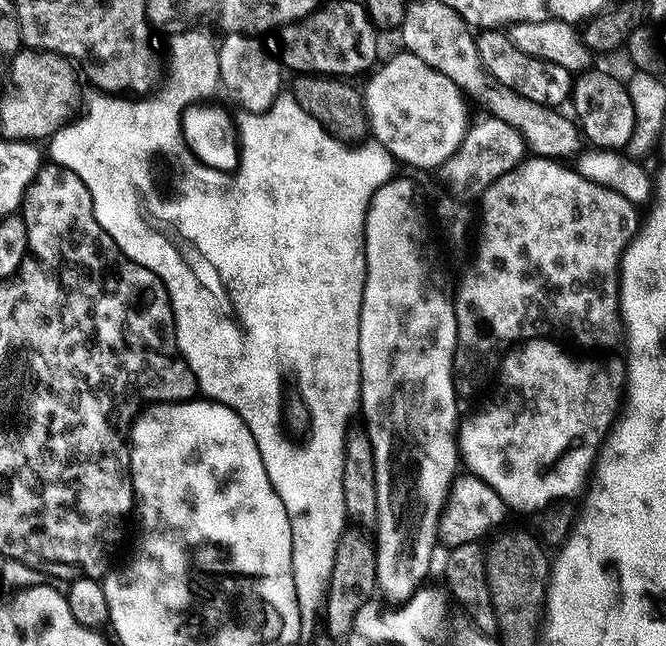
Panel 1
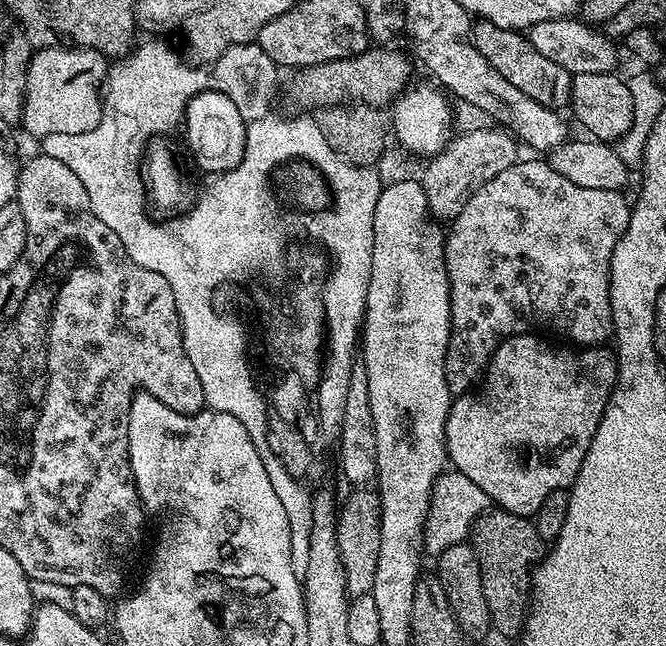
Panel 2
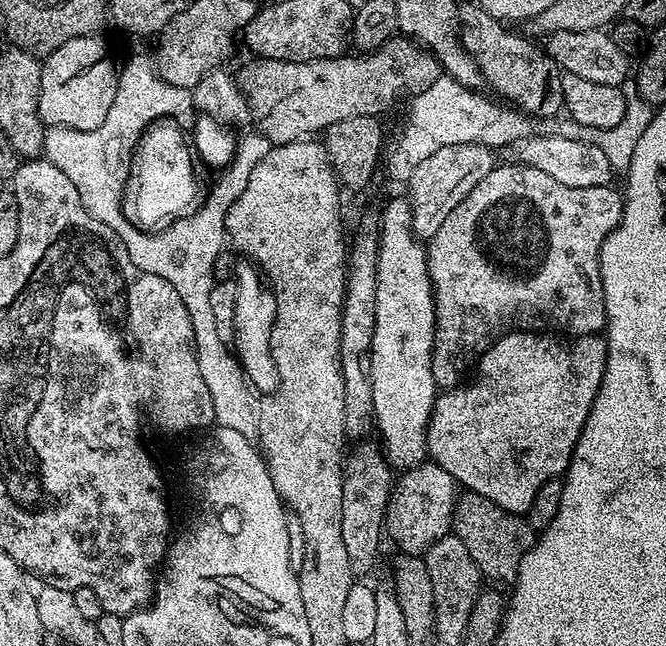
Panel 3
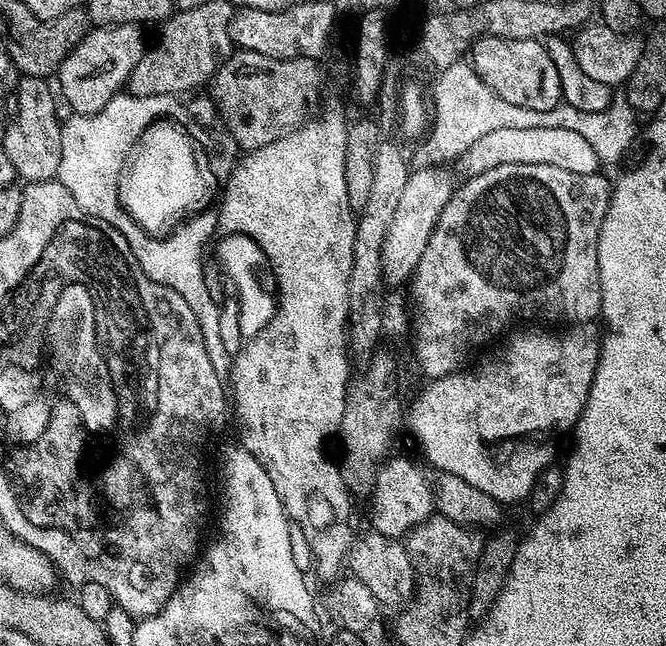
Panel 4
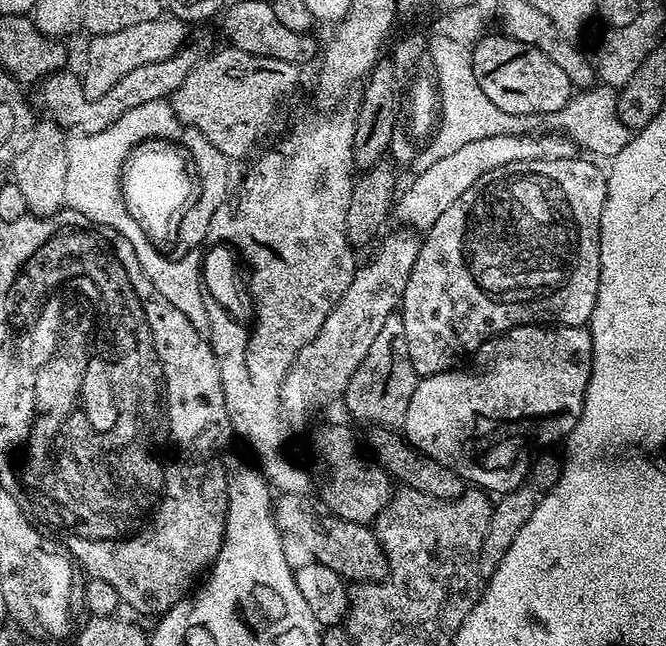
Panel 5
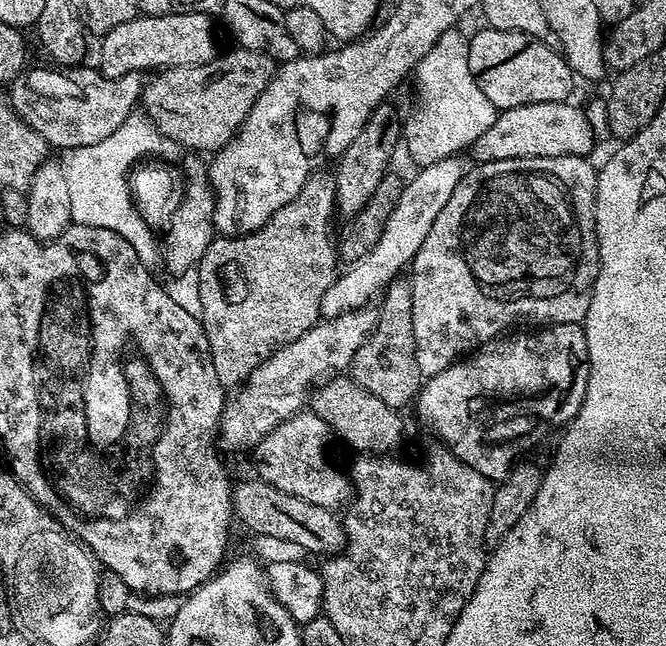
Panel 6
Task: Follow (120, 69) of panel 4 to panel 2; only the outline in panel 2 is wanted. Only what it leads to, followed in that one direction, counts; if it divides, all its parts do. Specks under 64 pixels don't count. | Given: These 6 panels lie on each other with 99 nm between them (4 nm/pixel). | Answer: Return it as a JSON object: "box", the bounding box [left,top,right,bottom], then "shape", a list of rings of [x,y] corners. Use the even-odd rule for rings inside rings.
{"box":[24,48,108,136],"shape":[[[42,48],[33,51],[24,91],[24,128],[32,136],[82,134],[94,130],[104,113],[100,83],[108,68],[106,58],[93,48]]]}

